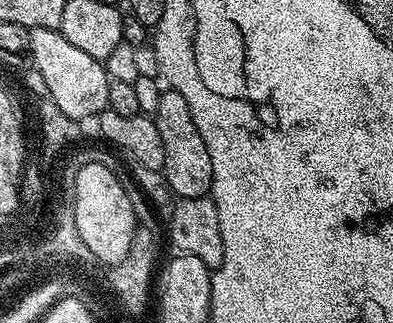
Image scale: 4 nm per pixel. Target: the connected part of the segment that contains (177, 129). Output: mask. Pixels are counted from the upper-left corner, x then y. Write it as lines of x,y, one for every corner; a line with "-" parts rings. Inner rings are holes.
165,89
158,100
154,117
166,152
162,177
168,181
169,188
176,193
177,199
205,197
212,189
214,168
210,164
206,140
202,140
202,132
198,132
194,116
190,116
190,104
186,104
186,100
177,90

